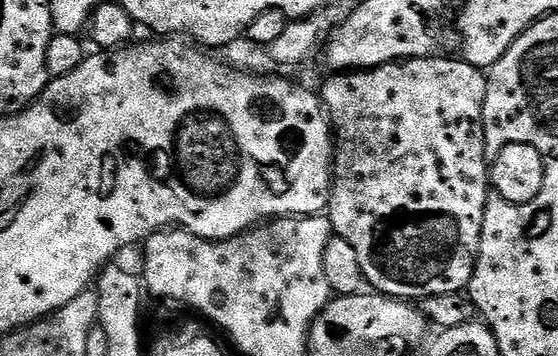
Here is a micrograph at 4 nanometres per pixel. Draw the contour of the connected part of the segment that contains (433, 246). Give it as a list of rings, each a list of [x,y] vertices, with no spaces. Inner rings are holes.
[[[440,54],[419,60],[402,60],[385,64],[382,68],[349,70],[333,77],[319,88],[321,103],[329,114],[333,129],[335,151],[333,153],[333,183],[329,189],[327,215],[333,223],[333,231],[343,237],[359,258],[365,283],[380,295],[391,296],[406,302],[420,302],[435,294],[451,294],[468,289],[469,279],[481,245],[481,231],[487,198],[491,191],[489,164],[485,161],[485,127],[483,126],[483,102],[487,98],[487,76],[482,69],[471,66],[463,58],[444,60]]]

